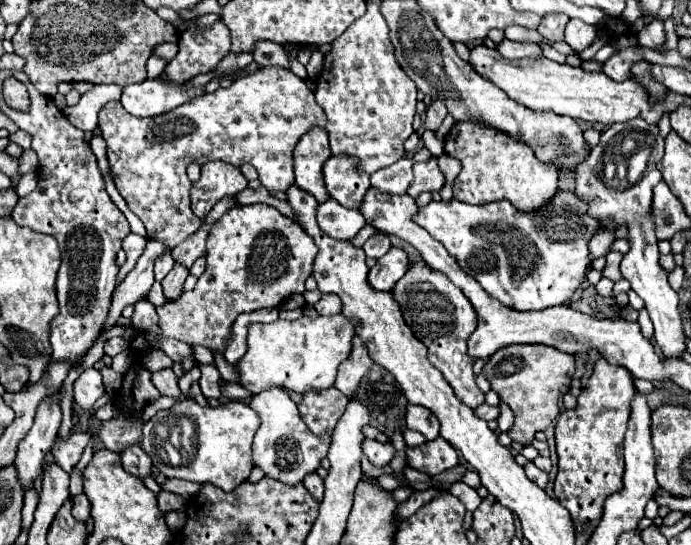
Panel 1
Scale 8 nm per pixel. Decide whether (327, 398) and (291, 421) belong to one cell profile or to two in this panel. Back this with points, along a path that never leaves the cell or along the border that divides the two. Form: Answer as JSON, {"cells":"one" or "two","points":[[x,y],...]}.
{"cells":"two","points":[[298,404],[299,413],[301,414],[303,421],[307,424],[307,427],[313,433],[315,433],[315,435],[322,435],[324,432],[332,431]]}

